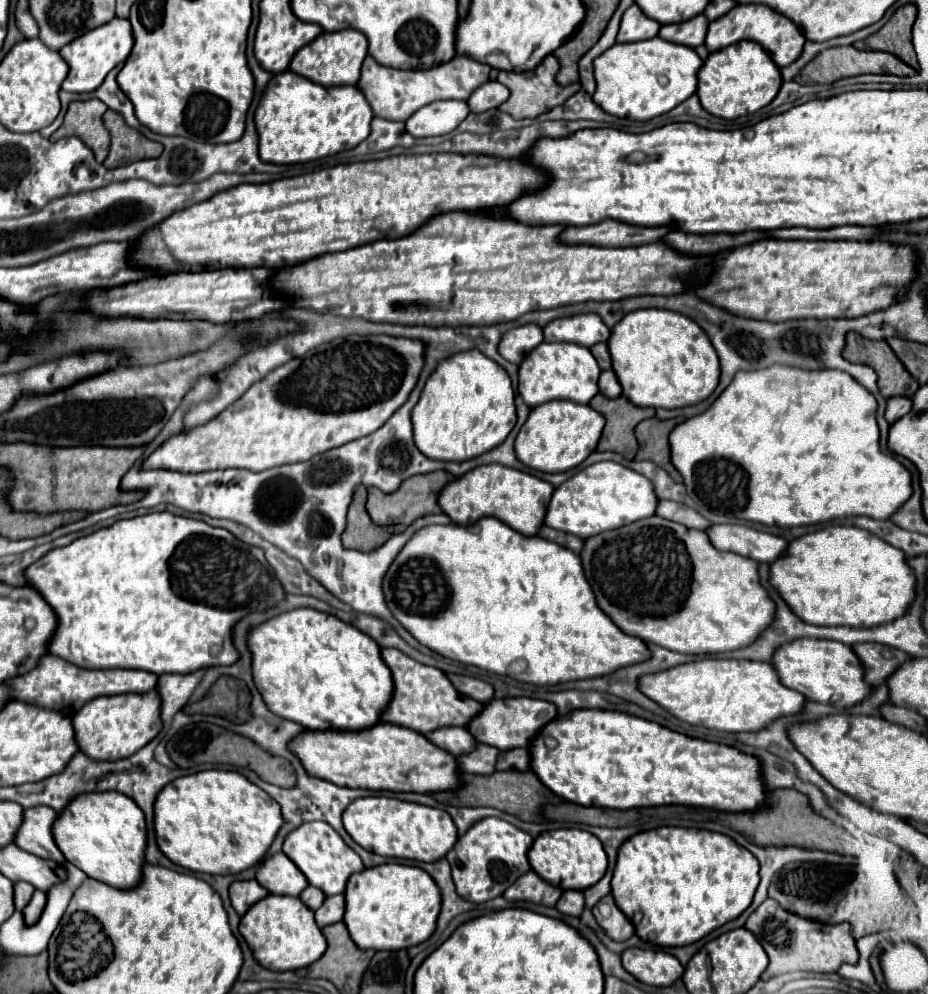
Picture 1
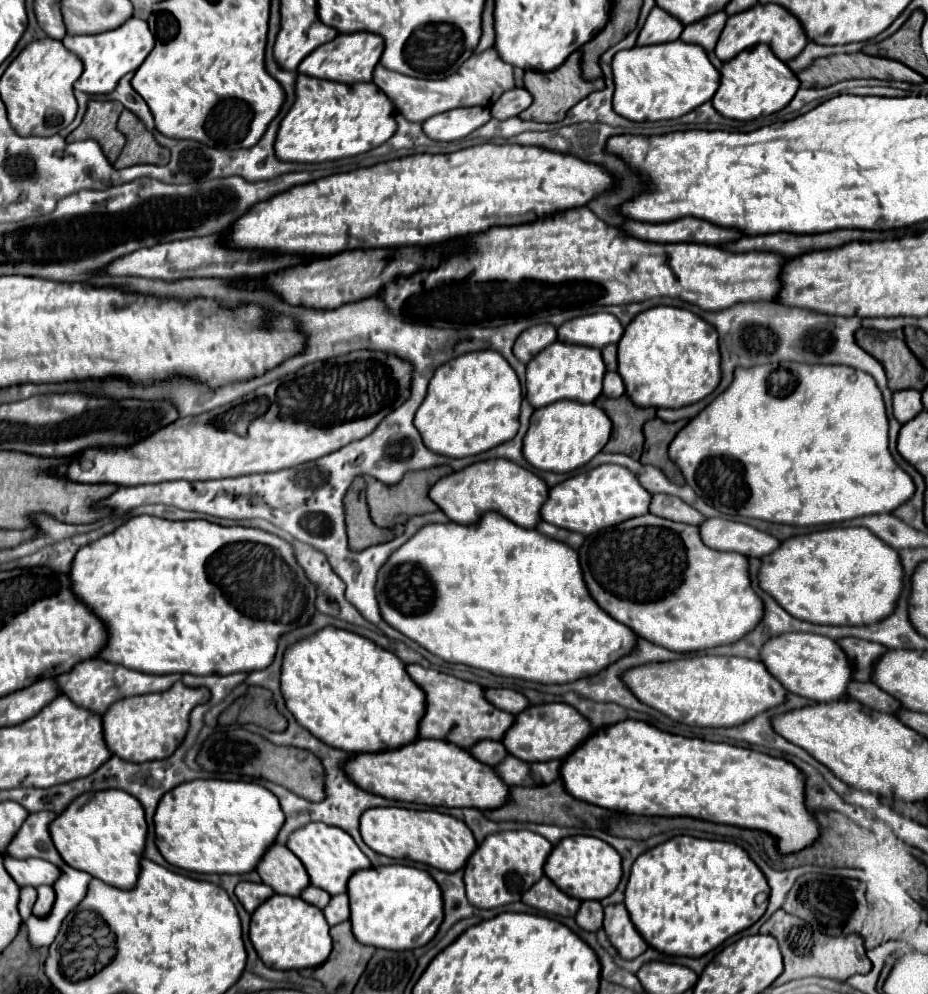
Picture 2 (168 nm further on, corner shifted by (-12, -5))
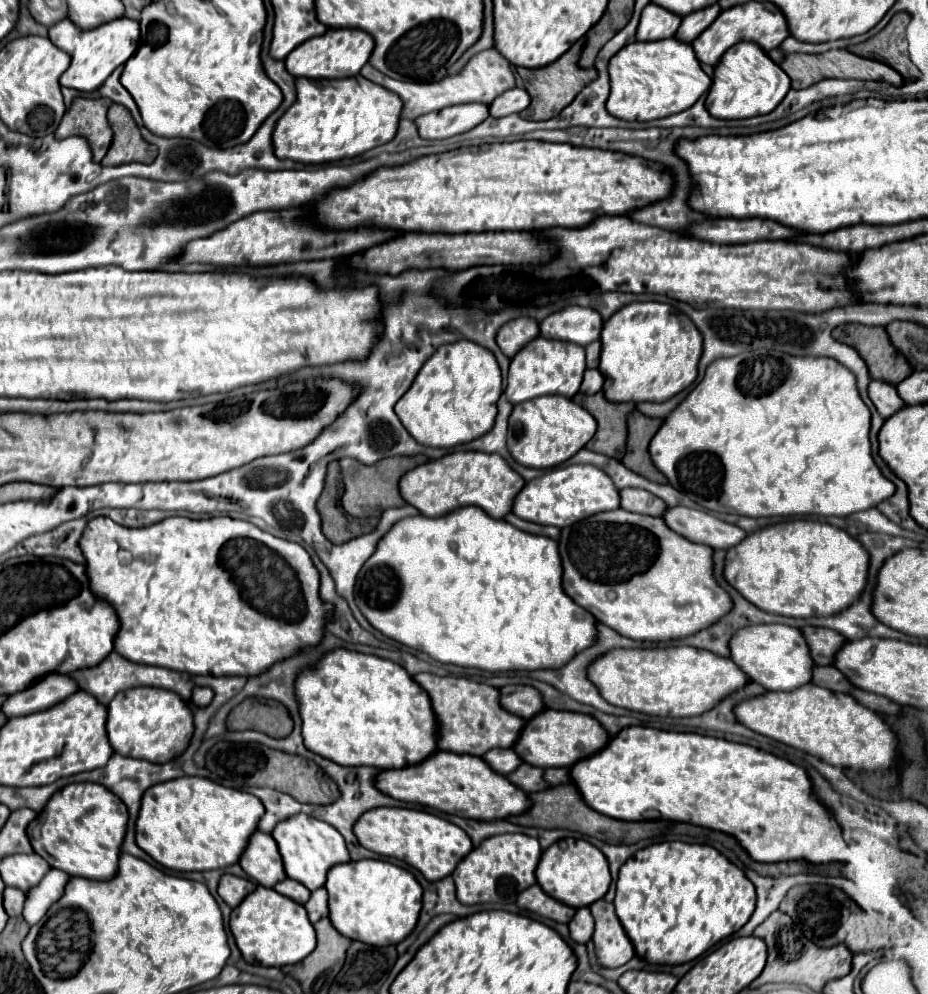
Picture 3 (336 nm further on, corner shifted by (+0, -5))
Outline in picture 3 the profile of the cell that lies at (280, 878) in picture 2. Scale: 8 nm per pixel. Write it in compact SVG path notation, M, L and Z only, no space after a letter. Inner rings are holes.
M256 830L250 836L248 846L242 852L238 864L250 878L254 878L258 884L266 888L272 888L274 882L286 878L284 864L274 838L260 830Z

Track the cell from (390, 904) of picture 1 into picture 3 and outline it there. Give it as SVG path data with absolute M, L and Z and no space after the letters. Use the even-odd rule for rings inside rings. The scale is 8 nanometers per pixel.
M358 860L336 864L328 870L328 918L332 926L350 940L374 946L402 942L416 926L422 908L422 888L416 878L384 860Z

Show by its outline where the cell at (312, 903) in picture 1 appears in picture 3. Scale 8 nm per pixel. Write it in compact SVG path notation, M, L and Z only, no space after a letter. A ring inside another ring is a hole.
M286 878L286 880L278 882L278 884L274 884L274 890L288 896L288 898L292 898L292 900L298 900L298 904L306 904L306 900L310 898L310 890L306 886L302 886L302 884L298 884L292 878Z

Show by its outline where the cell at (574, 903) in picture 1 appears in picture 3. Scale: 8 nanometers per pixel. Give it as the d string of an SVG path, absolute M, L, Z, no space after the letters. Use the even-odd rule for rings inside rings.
M580 908L568 926L570 926L572 940L576 940L580 944L586 944L594 934L594 918L588 908Z

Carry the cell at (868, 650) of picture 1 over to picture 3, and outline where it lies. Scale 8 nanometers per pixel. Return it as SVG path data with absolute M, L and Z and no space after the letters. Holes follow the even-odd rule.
M804 626L800 628L806 644L810 646L810 656L818 666L830 666L834 662L836 650L844 644L844 638L830 628L814 628Z

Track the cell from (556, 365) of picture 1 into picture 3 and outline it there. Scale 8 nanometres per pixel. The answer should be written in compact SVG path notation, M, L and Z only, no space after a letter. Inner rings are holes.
M538 336L530 340L518 354L512 356L508 386L504 394L510 400L510 404L520 404L544 394L560 394L572 398L580 388L584 370L586 370L586 354L582 346L562 340L546 340Z

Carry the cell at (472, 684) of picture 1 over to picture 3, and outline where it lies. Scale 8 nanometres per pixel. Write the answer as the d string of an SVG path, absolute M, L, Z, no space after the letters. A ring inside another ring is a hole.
M504 686L500 688L500 702L508 712L524 720L544 710L542 694L534 686Z

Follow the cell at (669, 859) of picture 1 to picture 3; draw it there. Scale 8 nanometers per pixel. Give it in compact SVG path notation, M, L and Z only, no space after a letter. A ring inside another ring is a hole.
M662 842L638 850L622 868L616 886L616 914L634 944L636 956L648 964L684 964L738 932L756 908L754 884L712 846Z

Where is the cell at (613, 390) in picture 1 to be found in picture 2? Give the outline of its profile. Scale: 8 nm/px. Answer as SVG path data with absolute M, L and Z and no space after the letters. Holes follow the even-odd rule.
M606 372L602 394L608 398L620 398L624 392L626 392L626 386L622 382L622 376L618 372Z

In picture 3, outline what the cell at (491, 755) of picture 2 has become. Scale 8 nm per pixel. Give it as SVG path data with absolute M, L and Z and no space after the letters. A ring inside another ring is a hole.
M498 748L498 750L490 750L486 756L484 756L484 762L492 768L492 770L496 770L498 774L510 774L510 772L514 772L516 768L518 768L518 764L522 764L522 760L520 760L520 756L514 752L514 750L502 750L502 748Z

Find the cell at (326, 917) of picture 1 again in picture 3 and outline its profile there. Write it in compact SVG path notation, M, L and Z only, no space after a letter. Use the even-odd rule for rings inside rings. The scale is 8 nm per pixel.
M318 888L312 892L310 900L304 904L306 912L308 912L308 920L314 924L320 918L328 916L328 892L324 888Z

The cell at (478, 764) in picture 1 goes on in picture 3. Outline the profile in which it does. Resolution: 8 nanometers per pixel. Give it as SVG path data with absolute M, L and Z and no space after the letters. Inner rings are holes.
M522 764L514 774L508 776L516 786L520 786L524 792L532 794L532 792L542 792L546 788L550 788L550 784L544 780L544 770L530 766L530 764Z

